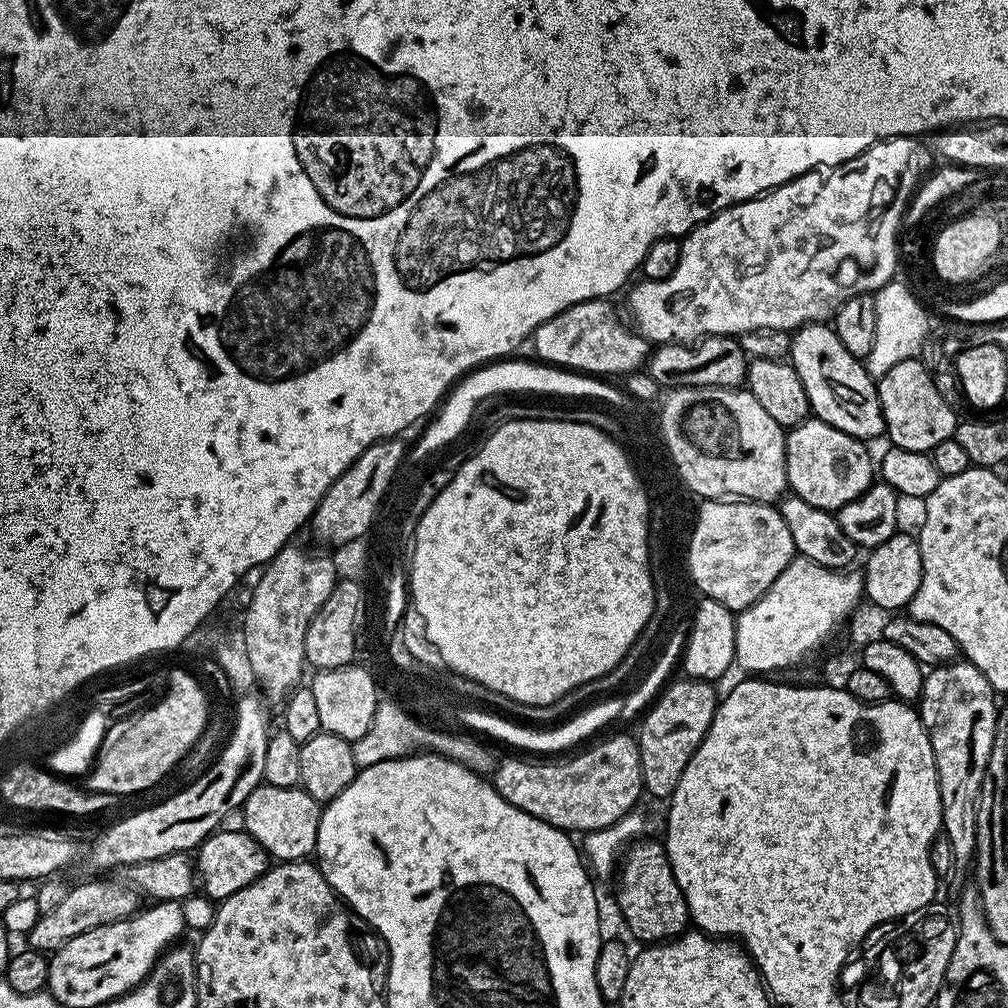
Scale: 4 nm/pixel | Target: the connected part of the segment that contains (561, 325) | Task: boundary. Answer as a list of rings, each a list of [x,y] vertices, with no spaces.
[[[608,298],[587,300],[567,308],[561,316],[550,318],[541,328],[536,329],[530,340],[540,355],[537,357],[549,366],[575,370],[580,374],[595,374],[600,378],[624,378],[631,373],[639,373],[650,359],[649,341],[639,331],[631,327],[628,329],[620,321],[612,302]]]

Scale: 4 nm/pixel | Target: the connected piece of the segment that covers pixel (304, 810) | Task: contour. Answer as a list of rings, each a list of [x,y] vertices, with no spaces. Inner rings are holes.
[[[261,783],[243,802],[244,831],[250,833],[276,862],[302,860],[316,850],[321,801],[314,799],[303,787],[282,788]]]

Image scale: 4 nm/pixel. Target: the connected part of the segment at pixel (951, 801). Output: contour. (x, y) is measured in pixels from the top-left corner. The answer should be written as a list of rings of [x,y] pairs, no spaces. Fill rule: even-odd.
[[[944,662],[933,672],[929,671],[924,677],[924,691],[918,697],[918,711],[920,719],[924,721],[924,727],[928,729],[928,737],[934,750],[936,759],[936,775],[940,778],[940,823],[942,825],[942,835],[950,838],[950,850],[954,850],[954,864],[957,869],[964,868],[973,863],[976,854],[976,835],[978,826],[976,825],[976,806],[980,802],[980,788],[984,784],[984,774],[988,771],[988,759],[992,753],[992,743],[996,733],[996,721],[998,719],[998,707],[996,708],[997,693],[994,691],[992,684],[984,677],[984,673],[979,672],[973,664],[967,662]]]

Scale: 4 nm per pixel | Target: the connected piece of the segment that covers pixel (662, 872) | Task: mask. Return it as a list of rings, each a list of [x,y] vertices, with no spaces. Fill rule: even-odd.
[[[637,839],[635,843],[627,849],[629,852],[626,853],[625,856],[623,853],[622,863],[619,865],[619,868],[621,867],[620,885],[616,888],[616,904],[620,907],[620,912],[624,915],[625,922],[632,927],[632,932],[638,939],[648,940],[644,942],[660,942],[669,934],[683,929],[685,927],[685,925],[683,926],[684,923],[686,925],[689,923],[688,903],[682,894],[682,890],[678,886],[678,882],[674,878],[672,867],[668,861],[668,855],[666,854],[663,843],[661,843],[659,839],[639,840],[640,839]]]

